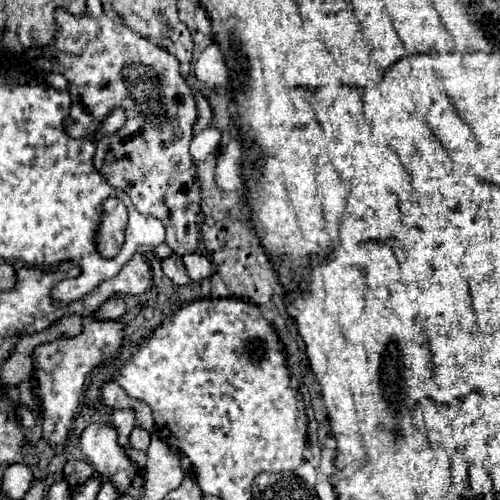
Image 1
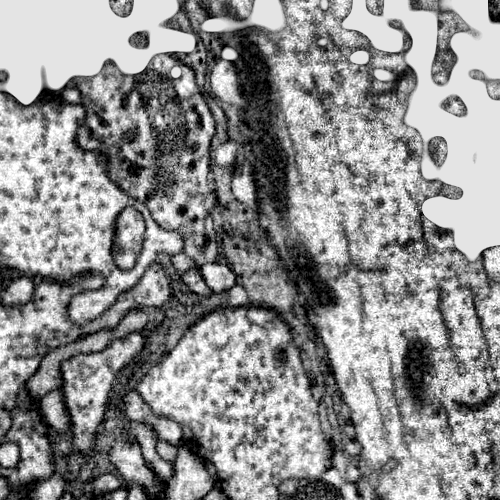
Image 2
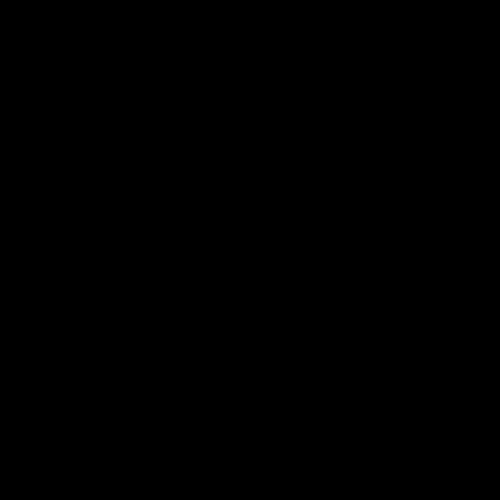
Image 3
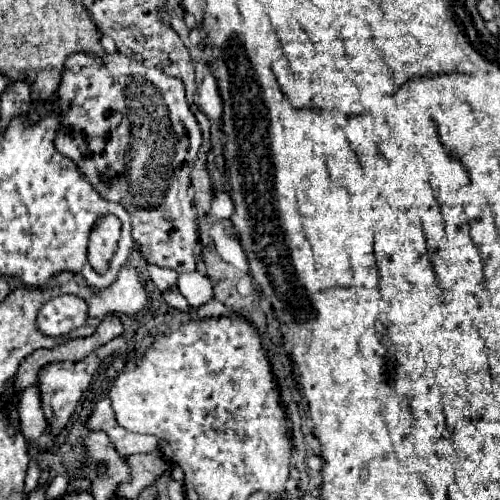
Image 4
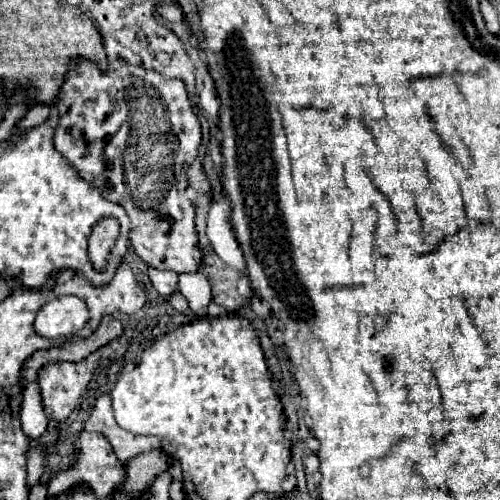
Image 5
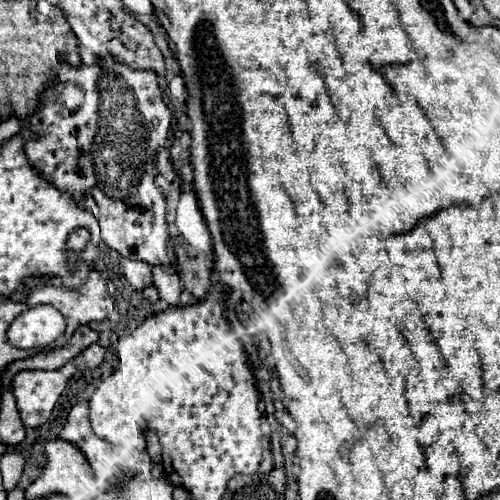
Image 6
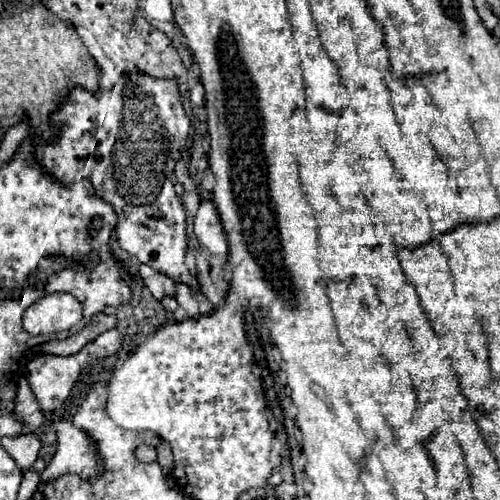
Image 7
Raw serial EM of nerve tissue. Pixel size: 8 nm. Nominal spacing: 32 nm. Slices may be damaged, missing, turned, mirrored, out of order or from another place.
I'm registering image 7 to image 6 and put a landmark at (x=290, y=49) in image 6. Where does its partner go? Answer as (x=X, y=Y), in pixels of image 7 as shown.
(x=312, y=57)

